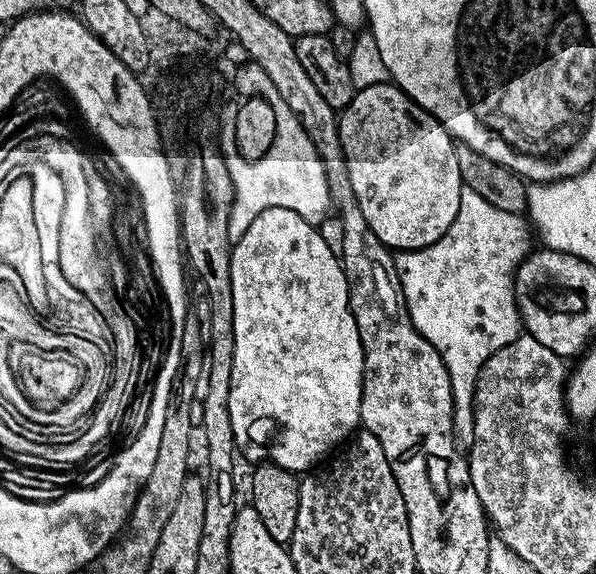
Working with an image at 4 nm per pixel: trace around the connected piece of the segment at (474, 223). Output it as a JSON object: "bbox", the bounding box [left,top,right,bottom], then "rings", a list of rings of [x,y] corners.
{"bbox":[393,185,531,444],"rings":[[[462,185],[459,212],[455,212],[455,220],[445,235],[435,240],[435,244],[424,246],[421,250],[400,251],[393,260],[411,320],[417,331],[435,348],[435,352],[439,352],[449,373],[453,393],[453,429],[457,431],[458,439],[465,444],[473,440],[473,397],[483,364],[492,354],[499,352],[499,348],[514,342],[523,330],[521,314],[517,311],[517,297],[513,291],[513,279],[517,276],[522,260],[531,253],[529,234],[530,223],[522,215],[495,208],[495,205],[483,200],[478,192]]]}

